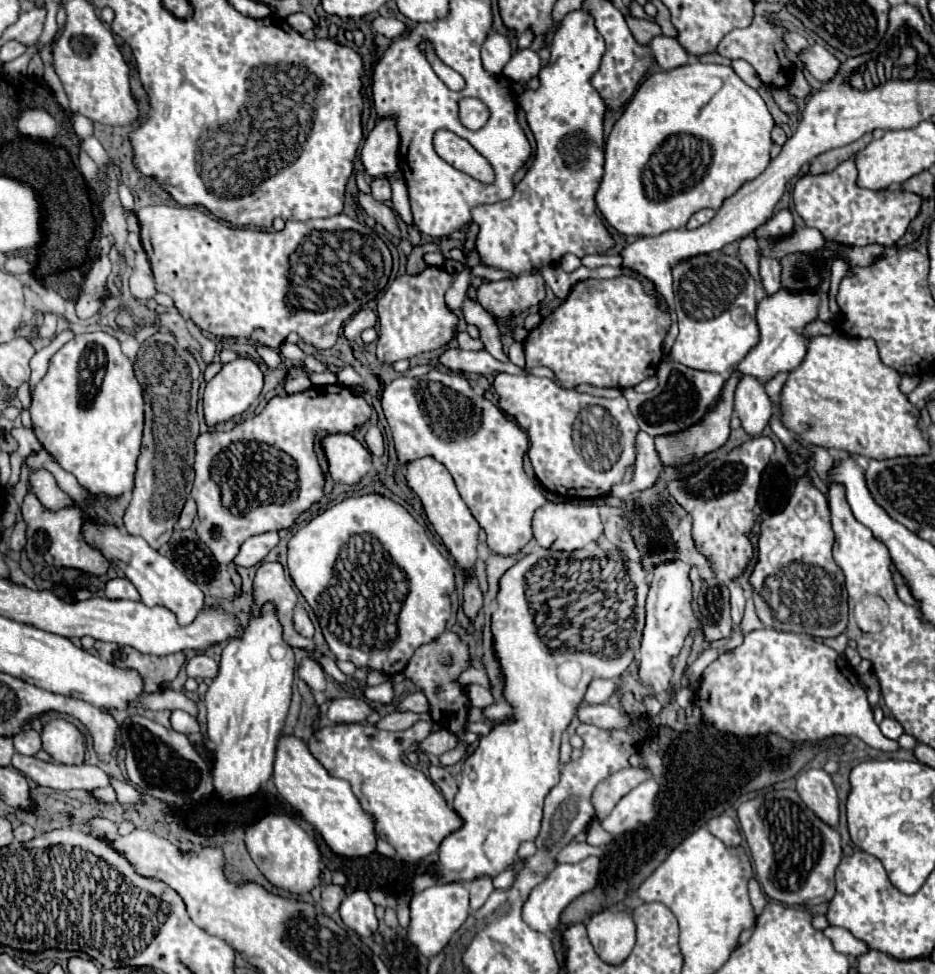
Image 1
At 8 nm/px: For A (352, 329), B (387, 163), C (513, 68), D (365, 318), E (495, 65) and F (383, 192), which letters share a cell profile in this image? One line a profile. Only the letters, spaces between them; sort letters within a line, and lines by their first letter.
A D
B
C
E
F

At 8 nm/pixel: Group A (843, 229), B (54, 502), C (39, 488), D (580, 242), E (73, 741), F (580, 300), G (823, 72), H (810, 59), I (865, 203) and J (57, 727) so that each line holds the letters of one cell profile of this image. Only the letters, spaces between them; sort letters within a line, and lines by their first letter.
A I
B C
D
E J
F
G H

